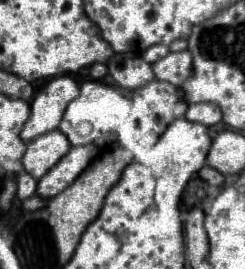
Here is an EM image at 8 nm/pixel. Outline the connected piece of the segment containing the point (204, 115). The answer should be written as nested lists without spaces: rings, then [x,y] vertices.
[[[194,103],[188,107],[186,115],[184,115],[188,121],[194,121],[194,123],[202,123],[202,125],[216,125],[218,121],[222,121],[222,113],[220,113],[220,107],[214,105],[214,103]]]

